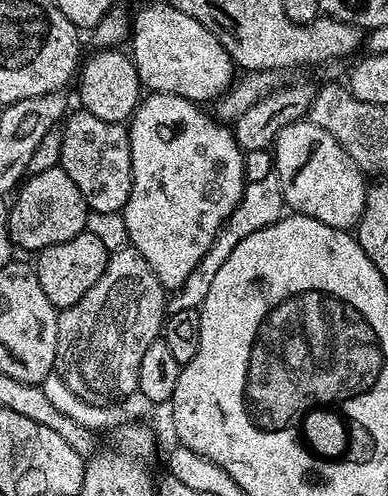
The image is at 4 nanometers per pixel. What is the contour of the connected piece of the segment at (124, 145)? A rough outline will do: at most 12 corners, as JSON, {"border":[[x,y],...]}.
{"border":[[64,117],[59,167],[90,213],[120,213],[131,194],[125,124]]}

